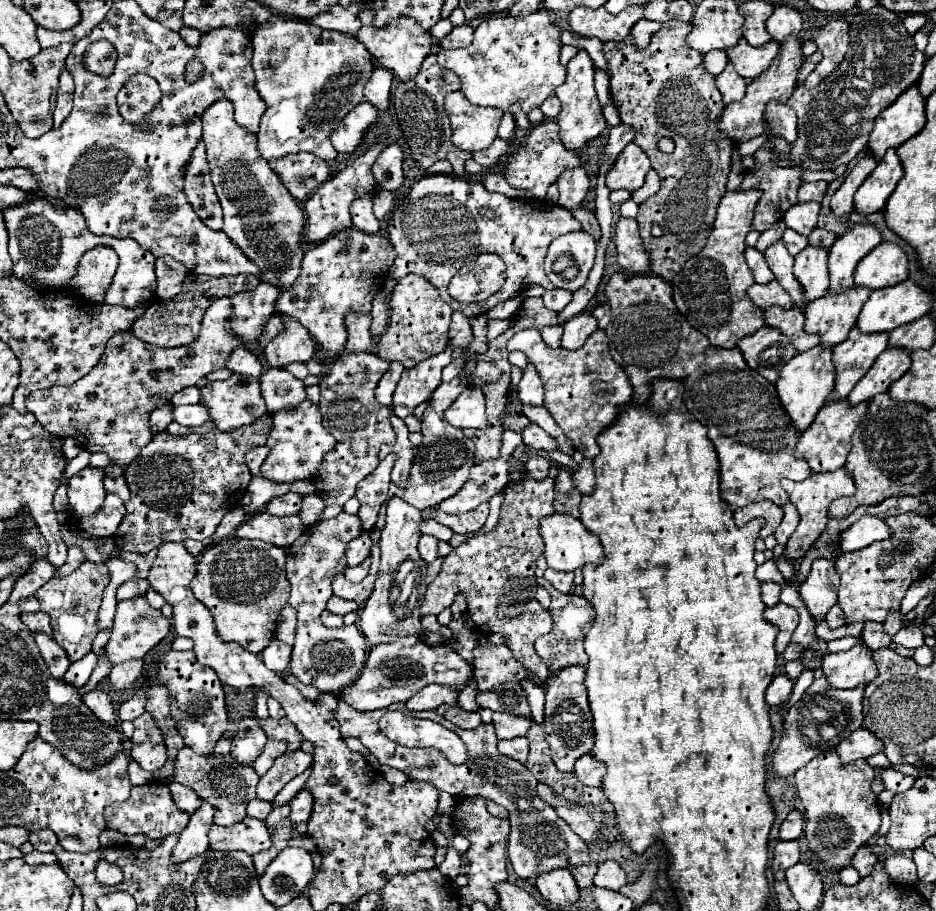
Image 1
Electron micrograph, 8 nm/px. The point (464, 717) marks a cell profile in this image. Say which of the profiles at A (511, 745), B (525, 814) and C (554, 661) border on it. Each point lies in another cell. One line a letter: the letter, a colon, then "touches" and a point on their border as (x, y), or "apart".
A: apart
B: touches (463, 728)
C: apart

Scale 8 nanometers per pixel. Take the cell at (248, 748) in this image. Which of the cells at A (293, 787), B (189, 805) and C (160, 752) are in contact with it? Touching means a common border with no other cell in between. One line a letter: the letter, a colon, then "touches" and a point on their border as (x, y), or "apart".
A: apart
B: apart
C: apart

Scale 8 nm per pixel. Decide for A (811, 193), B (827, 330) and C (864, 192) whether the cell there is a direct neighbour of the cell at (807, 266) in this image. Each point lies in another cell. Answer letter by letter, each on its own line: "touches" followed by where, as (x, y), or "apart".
A: apart
B: touches (818, 298)
C: apart

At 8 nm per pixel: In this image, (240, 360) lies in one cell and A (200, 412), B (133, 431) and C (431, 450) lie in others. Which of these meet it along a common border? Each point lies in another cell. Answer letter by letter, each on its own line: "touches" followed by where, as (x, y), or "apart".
A: apart
B: touches (235, 352)
C: apart

